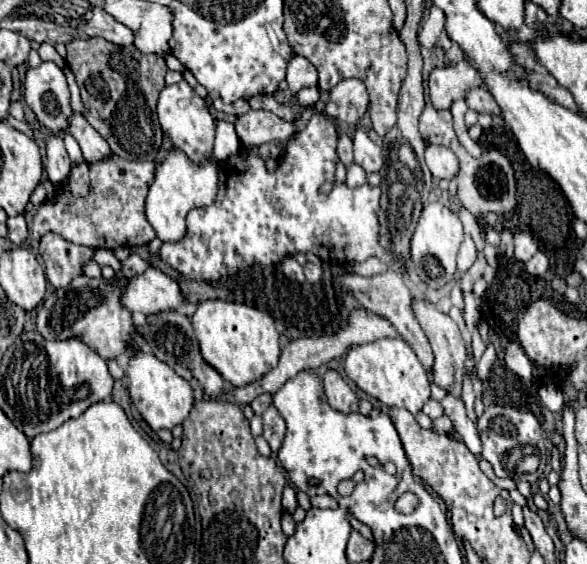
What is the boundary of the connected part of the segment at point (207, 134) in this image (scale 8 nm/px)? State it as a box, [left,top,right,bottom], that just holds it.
[158,80,216,164]

